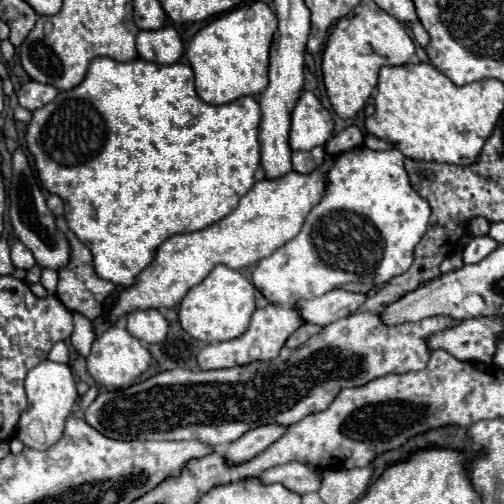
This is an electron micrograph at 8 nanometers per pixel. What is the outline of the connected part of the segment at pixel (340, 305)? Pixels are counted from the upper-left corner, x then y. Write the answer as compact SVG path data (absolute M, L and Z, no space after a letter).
M339 288L313 300L299 300L295 306L301 310L303 320L327 326L339 318L345 318L349 312L355 312L365 300L367 294L355 294Z

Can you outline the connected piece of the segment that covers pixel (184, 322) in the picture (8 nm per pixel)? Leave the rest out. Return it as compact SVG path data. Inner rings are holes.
M217 264L209 276L193 286L179 306L179 322L181 328L201 342L221 342L233 340L245 332L249 326L249 316L255 310L255 288L253 284L239 274L237 270L227 268L225 264Z

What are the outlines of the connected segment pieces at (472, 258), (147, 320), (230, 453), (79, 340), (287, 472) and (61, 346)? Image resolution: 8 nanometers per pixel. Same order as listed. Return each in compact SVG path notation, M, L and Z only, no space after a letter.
M477 236L477 238L471 238L471 242L465 246L465 252L463 252L463 262L465 264L475 264L475 262L481 262L489 252L493 252L499 244L491 238L491 236Z
M135 310L127 314L127 330L147 344L163 342L169 324L159 310Z
M265 424L245 432L239 440L227 446L227 460L229 464L239 464L241 460L251 460L253 456L261 454L269 444L279 440L285 434L287 426L281 424Z
M73 312L73 322L75 322L75 330L71 334L71 342L73 342L75 350L81 356L89 356L91 344L93 344L93 338L95 338L91 322L83 314L79 314L79 312Z
M289 462L289 464L283 464L283 466L269 468L261 474L261 482L263 484L281 482L285 488L289 488L297 494L317 492L319 484L321 484L317 470L313 470L311 466L301 464L301 462Z
M57 342L51 352L49 352L49 359L54 362L67 363L70 359L70 352L65 342Z

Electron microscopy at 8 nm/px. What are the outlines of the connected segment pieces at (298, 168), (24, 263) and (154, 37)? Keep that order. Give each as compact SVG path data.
M315 146L313 150L305 150L305 152L295 152L293 154L293 170L299 174L311 174L313 170L317 170L325 160L325 150L321 146Z
M15 242L11 246L11 260L17 268L23 268L23 270L29 270L35 266L35 258L33 258L31 250L25 248L21 242Z
M173 26L159 30L141 30L137 34L137 52L143 60L157 64L175 64L183 54L183 41Z

